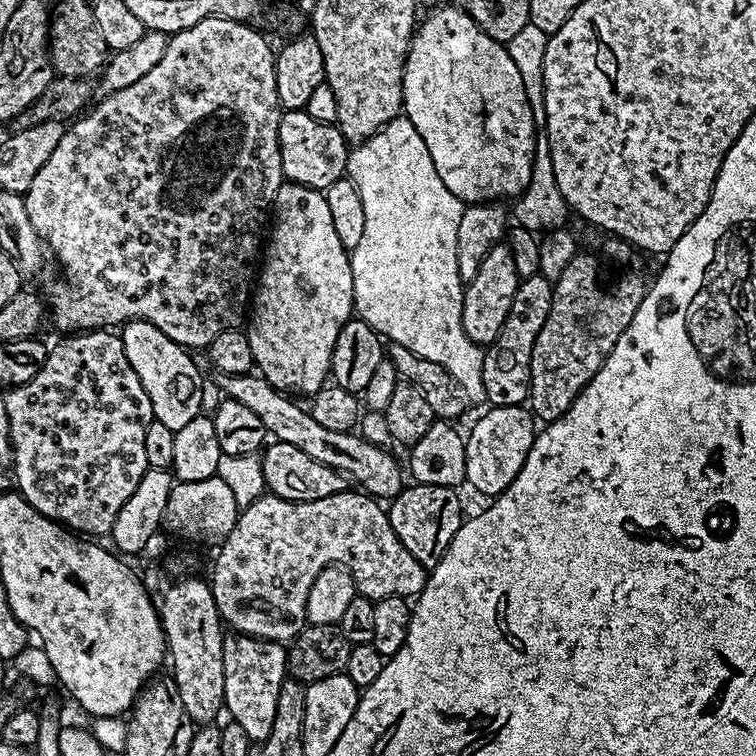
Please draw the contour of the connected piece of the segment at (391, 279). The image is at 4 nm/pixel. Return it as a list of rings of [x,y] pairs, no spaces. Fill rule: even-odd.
[[[401,114],[369,140],[363,140],[348,153],[347,179],[362,198],[366,213],[366,227],[358,246],[351,249],[352,277],[354,278],[354,312],[366,321],[385,341],[406,346],[414,354],[430,362],[438,362],[456,383],[465,401],[484,400],[482,362],[485,349],[466,338],[462,330],[462,302],[465,281],[458,274],[458,222],[462,222],[464,201],[458,199],[434,170],[434,158],[422,142],[422,134],[414,130],[408,117]]]

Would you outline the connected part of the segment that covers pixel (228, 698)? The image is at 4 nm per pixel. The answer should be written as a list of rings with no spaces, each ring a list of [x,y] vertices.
[[[228,634],[224,637],[222,666],[226,674],[224,708],[232,715],[229,716],[231,723],[242,726],[242,730],[246,730],[249,741],[263,742],[270,734],[270,726],[274,726],[274,709],[278,706],[278,694],[288,676],[288,648],[274,640],[259,640],[256,636],[243,634]]]

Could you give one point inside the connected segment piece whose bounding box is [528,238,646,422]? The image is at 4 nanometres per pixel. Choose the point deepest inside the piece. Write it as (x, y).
(593, 300)

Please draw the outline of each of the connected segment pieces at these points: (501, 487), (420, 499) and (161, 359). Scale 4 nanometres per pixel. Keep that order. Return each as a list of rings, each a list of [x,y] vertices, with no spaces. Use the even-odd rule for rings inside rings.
[[[523,405],[514,407],[489,407],[488,412],[480,417],[465,435],[466,446],[466,474],[465,481],[487,498],[495,498],[508,488],[510,482],[517,477],[518,471],[525,465],[526,455],[530,452],[536,440],[537,427],[533,413]]]
[[[413,483],[411,486],[401,488],[400,493],[391,497],[387,505],[390,526],[394,526],[398,542],[402,542],[402,546],[406,546],[406,550],[410,550],[410,554],[414,554],[414,558],[418,558],[418,562],[426,570],[438,566],[454,534],[458,534],[462,523],[460,494],[455,488]]]
[[[145,320],[127,321],[119,337],[130,366],[134,366],[134,374],[138,374],[138,382],[142,382],[142,390],[146,390],[150,398],[152,415],[162,422],[162,426],[170,426],[175,433],[201,415],[202,390],[206,380],[200,377],[200,368],[192,361],[193,353],[189,349],[166,338],[158,326]]]

